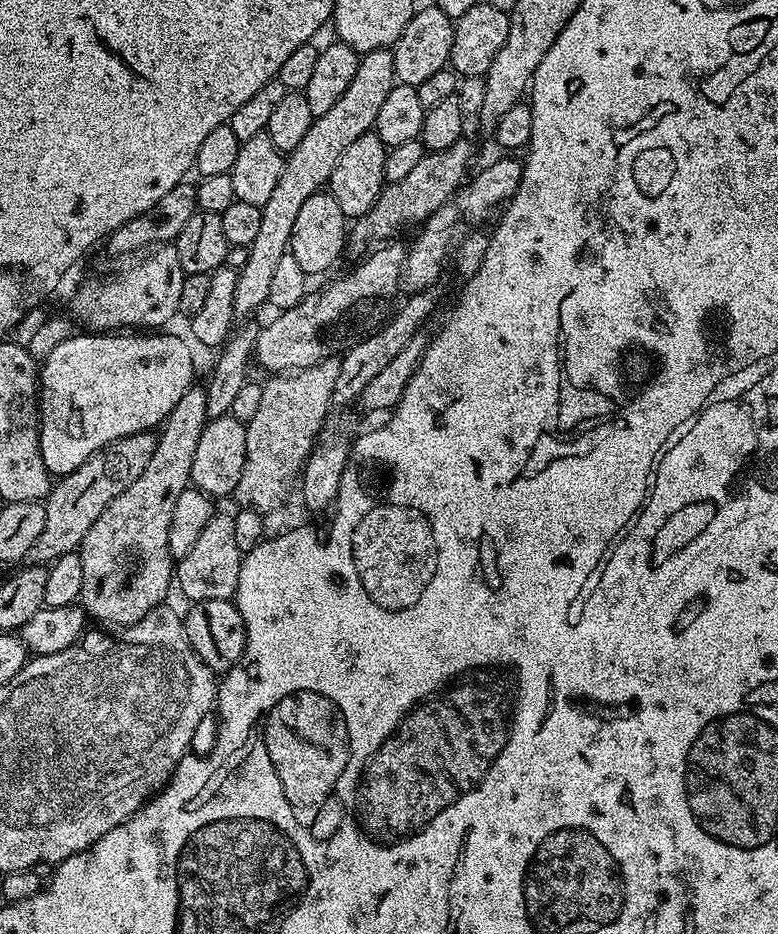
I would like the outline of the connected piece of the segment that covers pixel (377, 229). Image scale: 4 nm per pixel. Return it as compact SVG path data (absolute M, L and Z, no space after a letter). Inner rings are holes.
M467 139L454 142L454 146L446 146L446 150L437 152L425 151L422 162L416 163L402 178L402 182L393 184L385 183L379 198L370 206L366 214L355 217L353 226L346 236L346 248L353 252L356 258L363 257L373 246L381 242L391 241L403 228L419 226L434 214L443 204L453 199L455 192L461 189L462 183L469 175L468 163L472 160L472 148L467 144ZM465 175L465 176L464 176Z

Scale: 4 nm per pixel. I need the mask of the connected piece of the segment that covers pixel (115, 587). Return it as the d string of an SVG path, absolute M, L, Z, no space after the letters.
M193 386L178 398L178 406L170 410L156 436L156 449L150 454L150 462L146 462L146 470L102 510L98 522L86 530L86 538L79 546L82 558L82 590L78 601L89 617L101 620L104 626L127 626L146 618L150 610L165 603L168 587L174 584L174 561L170 554L168 539L170 538L170 518L174 514L174 502L178 502L178 494L190 487L192 467L194 466L194 450L198 450L198 438L202 438L202 430L209 422L206 410L206 390L203 386Z

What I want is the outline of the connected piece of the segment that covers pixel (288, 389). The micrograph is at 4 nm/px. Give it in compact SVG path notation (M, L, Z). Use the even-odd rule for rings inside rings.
M329 358L309 368L291 374L276 374L263 381L258 414L246 422L246 458L242 462L242 478L238 478L234 493L237 505L269 514L287 498L291 488L293 491L294 481L316 447L320 430L333 407L332 395L339 365L339 359Z

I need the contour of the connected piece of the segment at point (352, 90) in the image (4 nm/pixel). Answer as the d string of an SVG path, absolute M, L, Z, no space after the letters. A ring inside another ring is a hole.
M379 48L373 52L361 55L358 74L346 86L342 98L326 110L326 114L315 117L306 134L298 141L294 150L287 152L282 166L282 175L274 185L270 198L262 208L262 222L254 242L249 246L249 258L246 264L239 268L236 277L238 286L234 286L234 314L237 318L252 318L260 307L268 304L270 285L278 258L289 251L292 243L292 231L294 222L298 218L300 208L306 203L310 194L321 191L327 185L330 174L334 174L334 166L338 166L338 158L346 151L346 146L362 134L373 131L378 118L378 109L390 94L393 83L396 80L394 74L394 58L387 48Z

